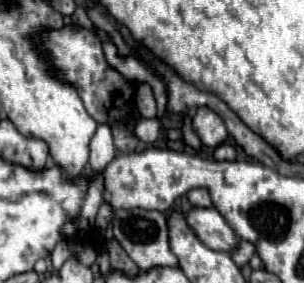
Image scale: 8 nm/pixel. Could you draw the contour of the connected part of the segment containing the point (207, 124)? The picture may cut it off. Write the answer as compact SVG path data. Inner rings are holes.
M200 107L192 119L192 127L196 135L200 137L202 145L206 147L218 147L226 141L226 125L224 121L210 109L210 107Z

